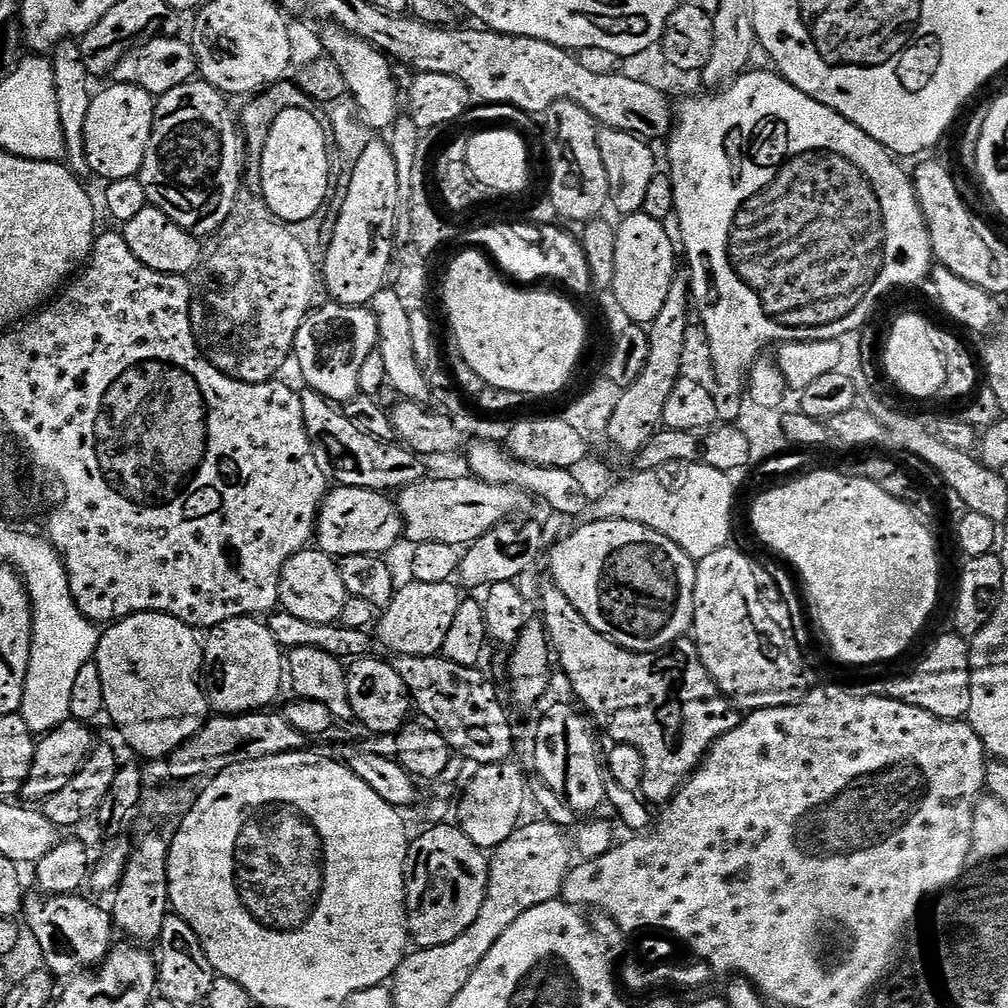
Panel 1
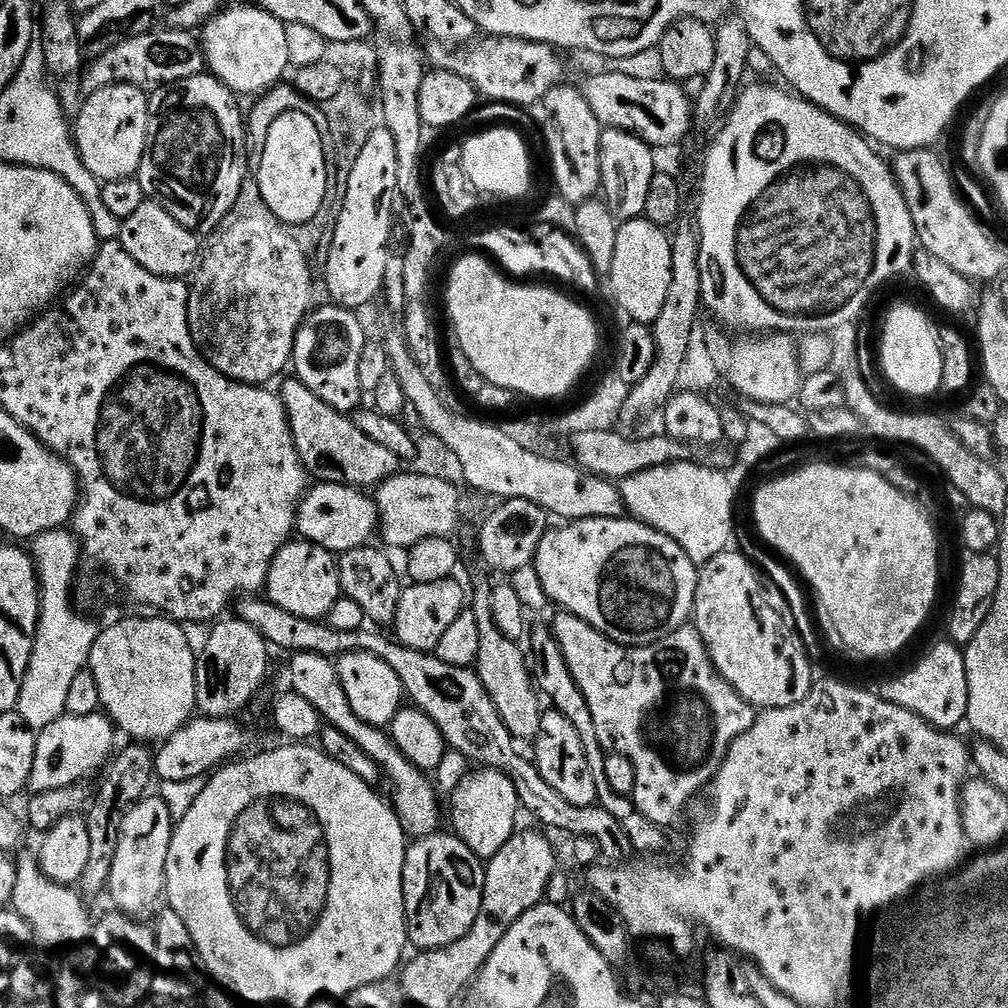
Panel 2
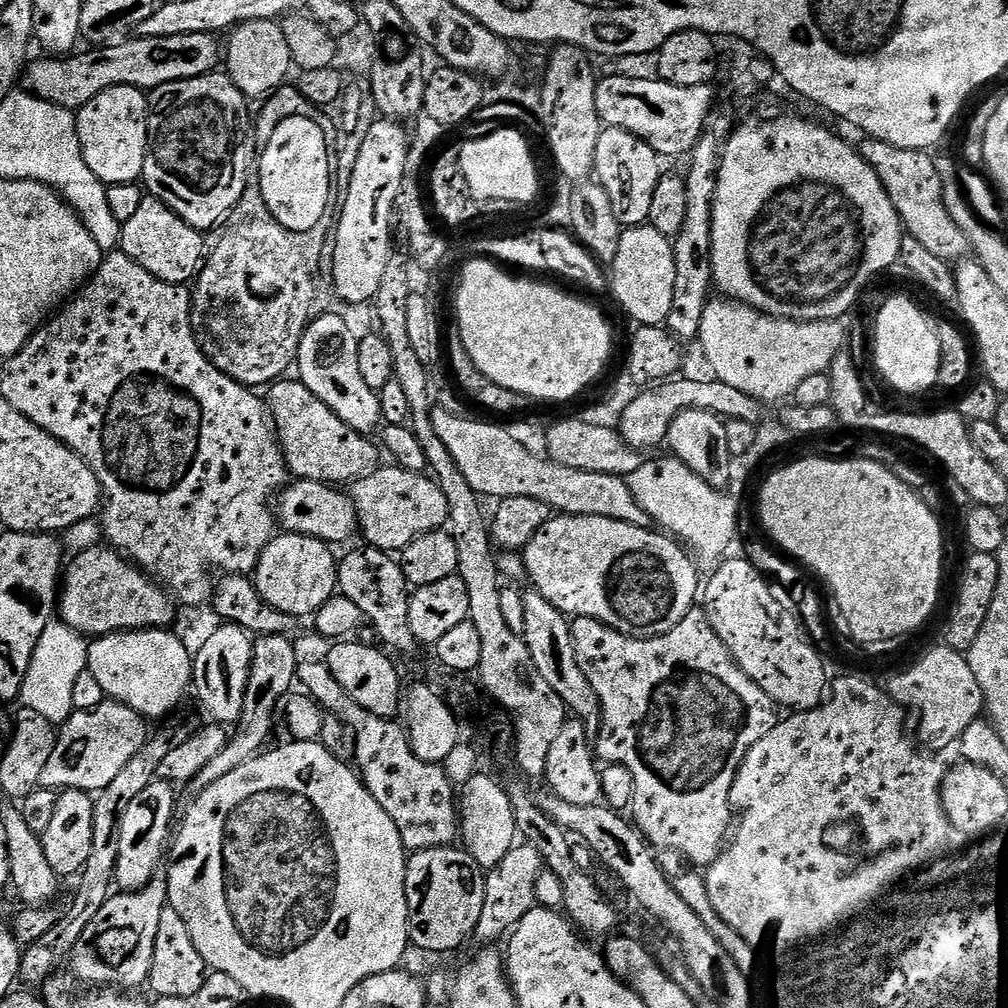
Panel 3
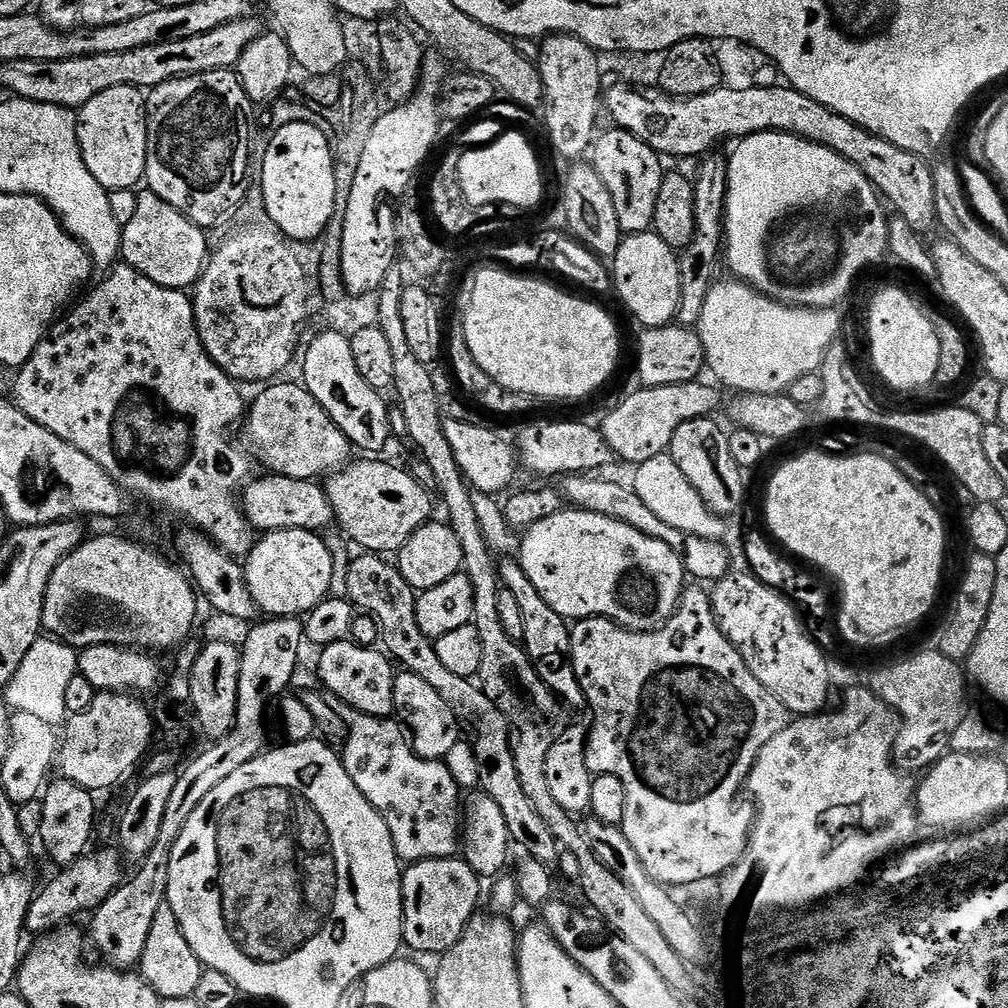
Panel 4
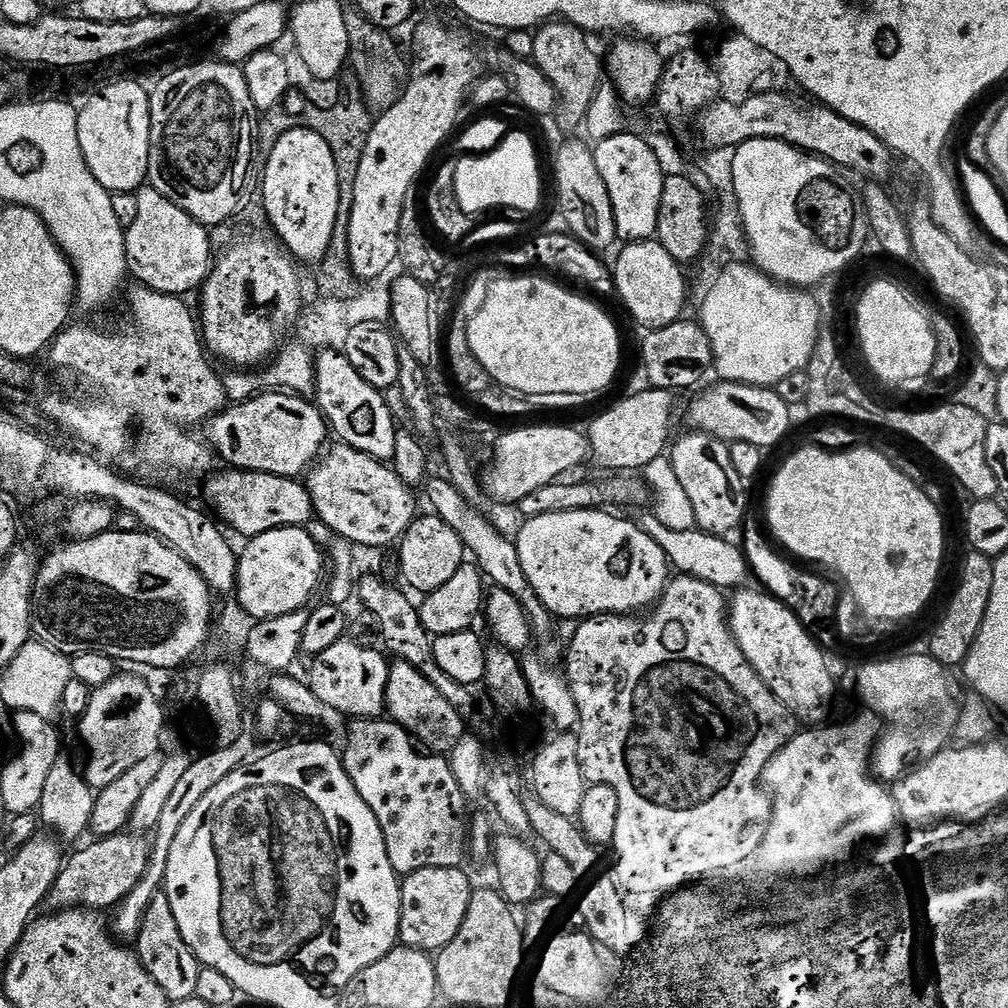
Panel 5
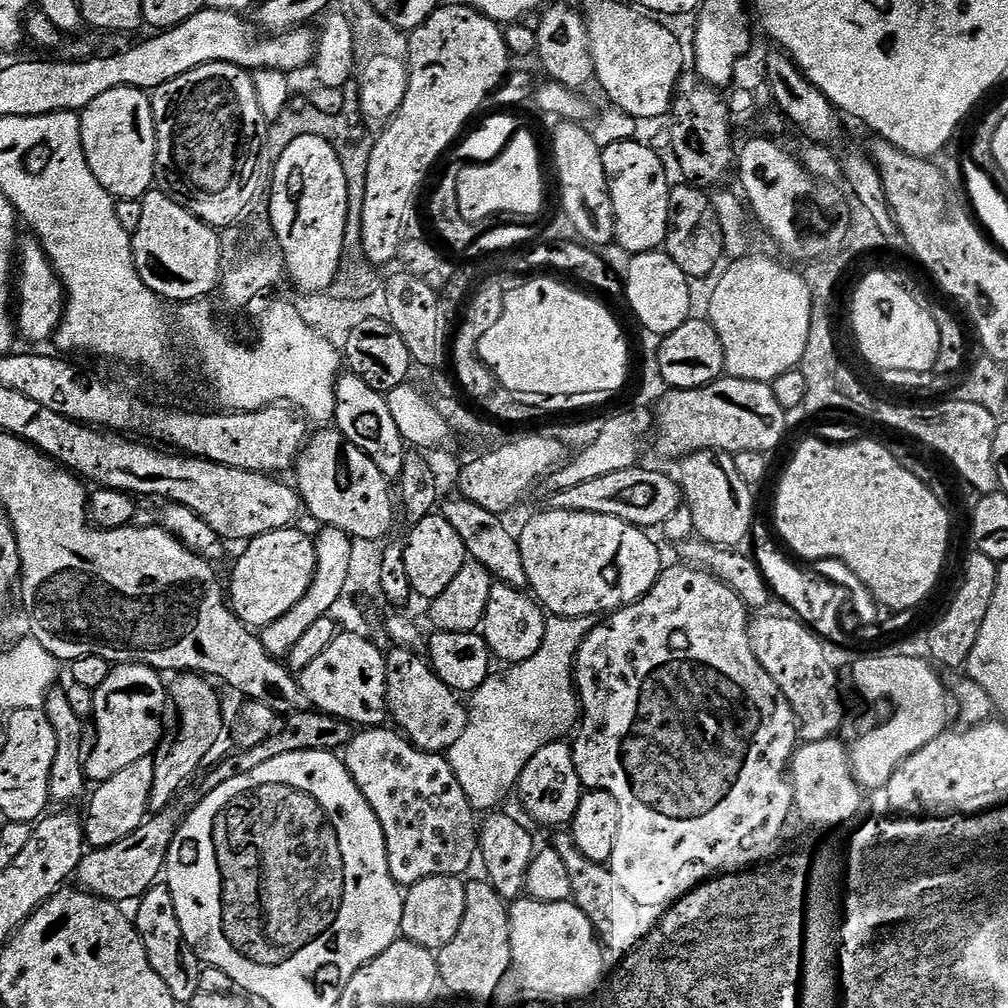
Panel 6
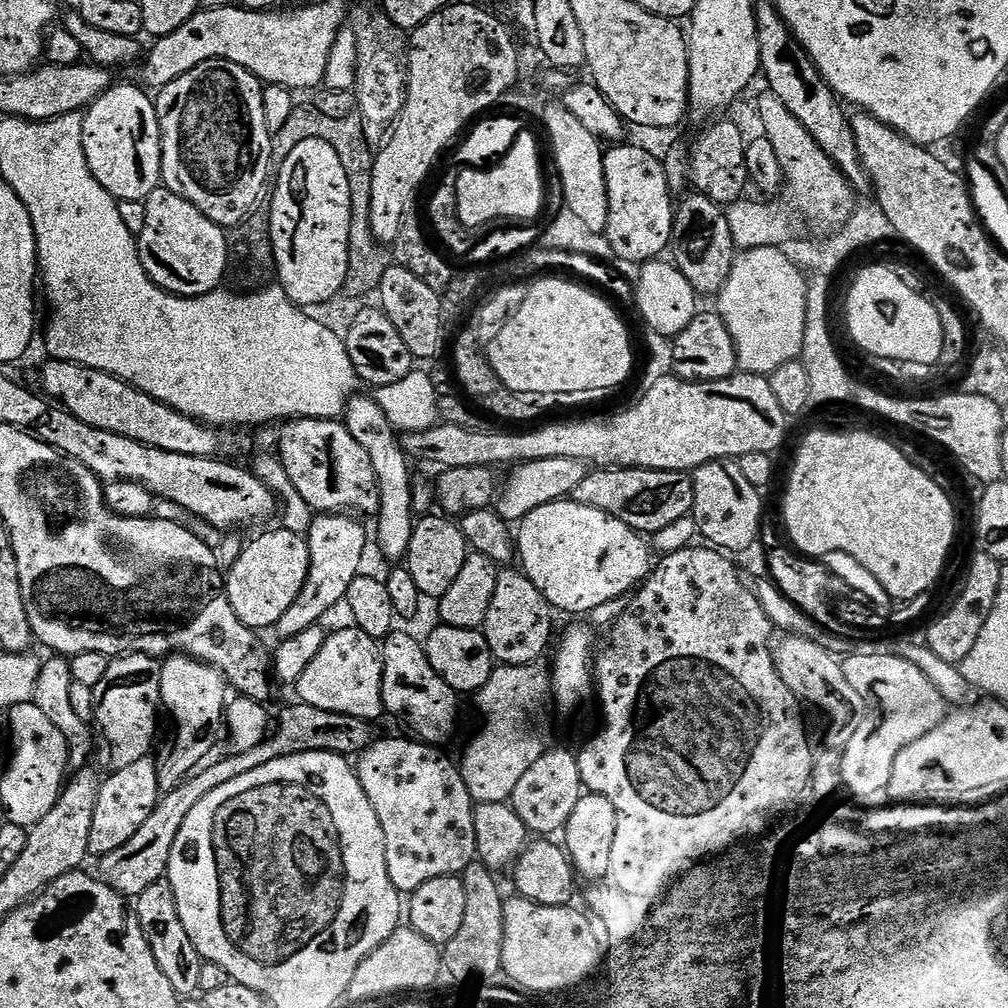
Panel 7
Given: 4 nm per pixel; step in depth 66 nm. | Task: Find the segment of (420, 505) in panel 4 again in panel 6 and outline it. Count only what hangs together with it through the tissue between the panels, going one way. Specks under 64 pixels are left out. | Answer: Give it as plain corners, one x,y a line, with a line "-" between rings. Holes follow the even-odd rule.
338,430
331,431
320,432
317,436
315,433
304,445
294,465
294,473
296,472
294,484
306,507
306,512
317,520
317,525
342,530
353,540
383,541
385,539
383,536
391,530
392,523
396,520
396,514
398,518
398,504
394,499
393,485
384,477
382,470
378,470
376,463
365,452
358,450
358,446
354,446
354,442
345,440
344,435

